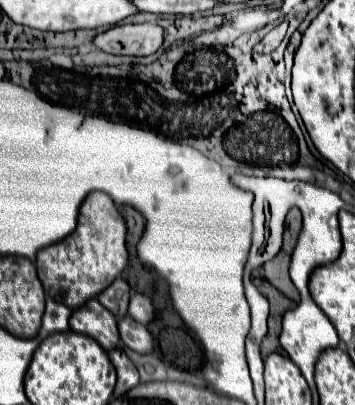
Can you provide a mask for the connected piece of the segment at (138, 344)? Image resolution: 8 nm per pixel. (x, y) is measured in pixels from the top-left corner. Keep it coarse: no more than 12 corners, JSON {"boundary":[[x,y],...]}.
{"boundary":[[131,316],[119,320],[123,346],[149,354],[155,348],[151,332]]}

